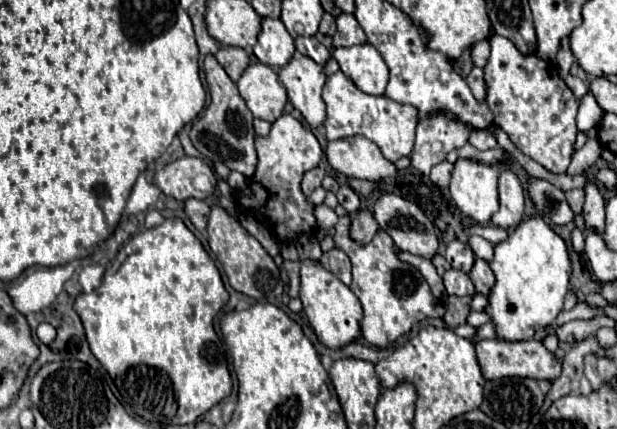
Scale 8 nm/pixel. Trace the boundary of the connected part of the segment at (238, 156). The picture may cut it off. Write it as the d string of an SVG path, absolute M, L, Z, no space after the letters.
M214 56L204 58L204 72L206 82L210 90L210 104L204 110L204 114L192 124L190 140L194 148L210 162L222 162L230 170L236 170L244 174L246 178L252 178L256 172L256 150L254 150L254 128L252 128L252 114L246 108L246 102L238 94L236 84L230 80L226 70L218 64Z

